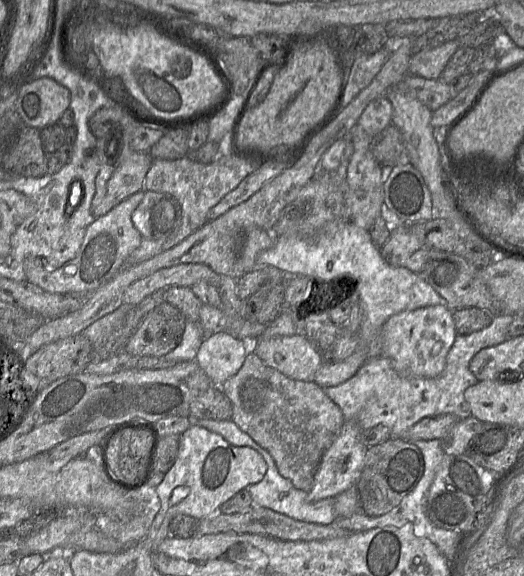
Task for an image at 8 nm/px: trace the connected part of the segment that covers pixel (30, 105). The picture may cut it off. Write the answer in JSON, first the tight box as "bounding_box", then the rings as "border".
{"bounding_box":[16,77,71,130],"border":[[[43,77],[18,89],[16,111],[24,125],[41,130],[58,123],[63,113],[69,109],[70,101],[71,94],[66,87],[52,78]]]}

